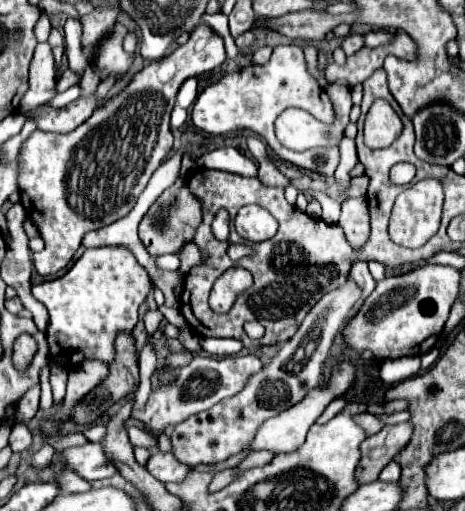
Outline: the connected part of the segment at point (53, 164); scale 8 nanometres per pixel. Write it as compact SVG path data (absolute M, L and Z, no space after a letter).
M198 22L198 26L192 30L190 40L188 40L186 44L182 44L182 46L180 46L178 50L174 50L170 56L166 56L166 58L162 58L162 60L156 60L156 62L148 64L146 68L142 68L138 74L134 74L132 80L130 80L130 82L128 82L128 84L126 84L118 94L114 94L108 102L104 102L104 106L100 106L100 108L98 108L98 110L96 110L96 112L94 112L94 114L92 114L84 124L80 124L76 130L72 130L72 132L68 132L68 134L34 132L34 134L32 134L32 136L22 144L22 148L20 148L20 178L18 178L18 184L20 184L20 202L22 202L24 210L26 210L26 216L36 224L36 228L38 228L42 240L44 240L44 250L38 252L38 254L34 254L34 268L36 268L36 272L38 272L40 276L56 274L56 272L60 272L62 268L66 268L68 262L72 260L72 256L76 254L76 250L80 248L82 236L84 236L86 232L90 232L90 230L98 230L98 228L104 228L104 226L108 226L108 224L120 220L122 216L126 216L126 214L132 210L132 206L134 206L134 202L138 200L140 192L146 188L150 176L152 176L154 170L156 170L156 168L158 168L158 166L168 158L168 152L172 150L170 112L172 112L172 108L174 108L174 100L176 100L176 92L178 92L178 88L182 86L182 82L184 82L186 78L190 78L190 76L198 76L200 72L210 72L210 70L218 68L224 60L226 60L226 52L224 52L224 42L222 42L222 38L216 36L216 34L214 34L206 24Z

